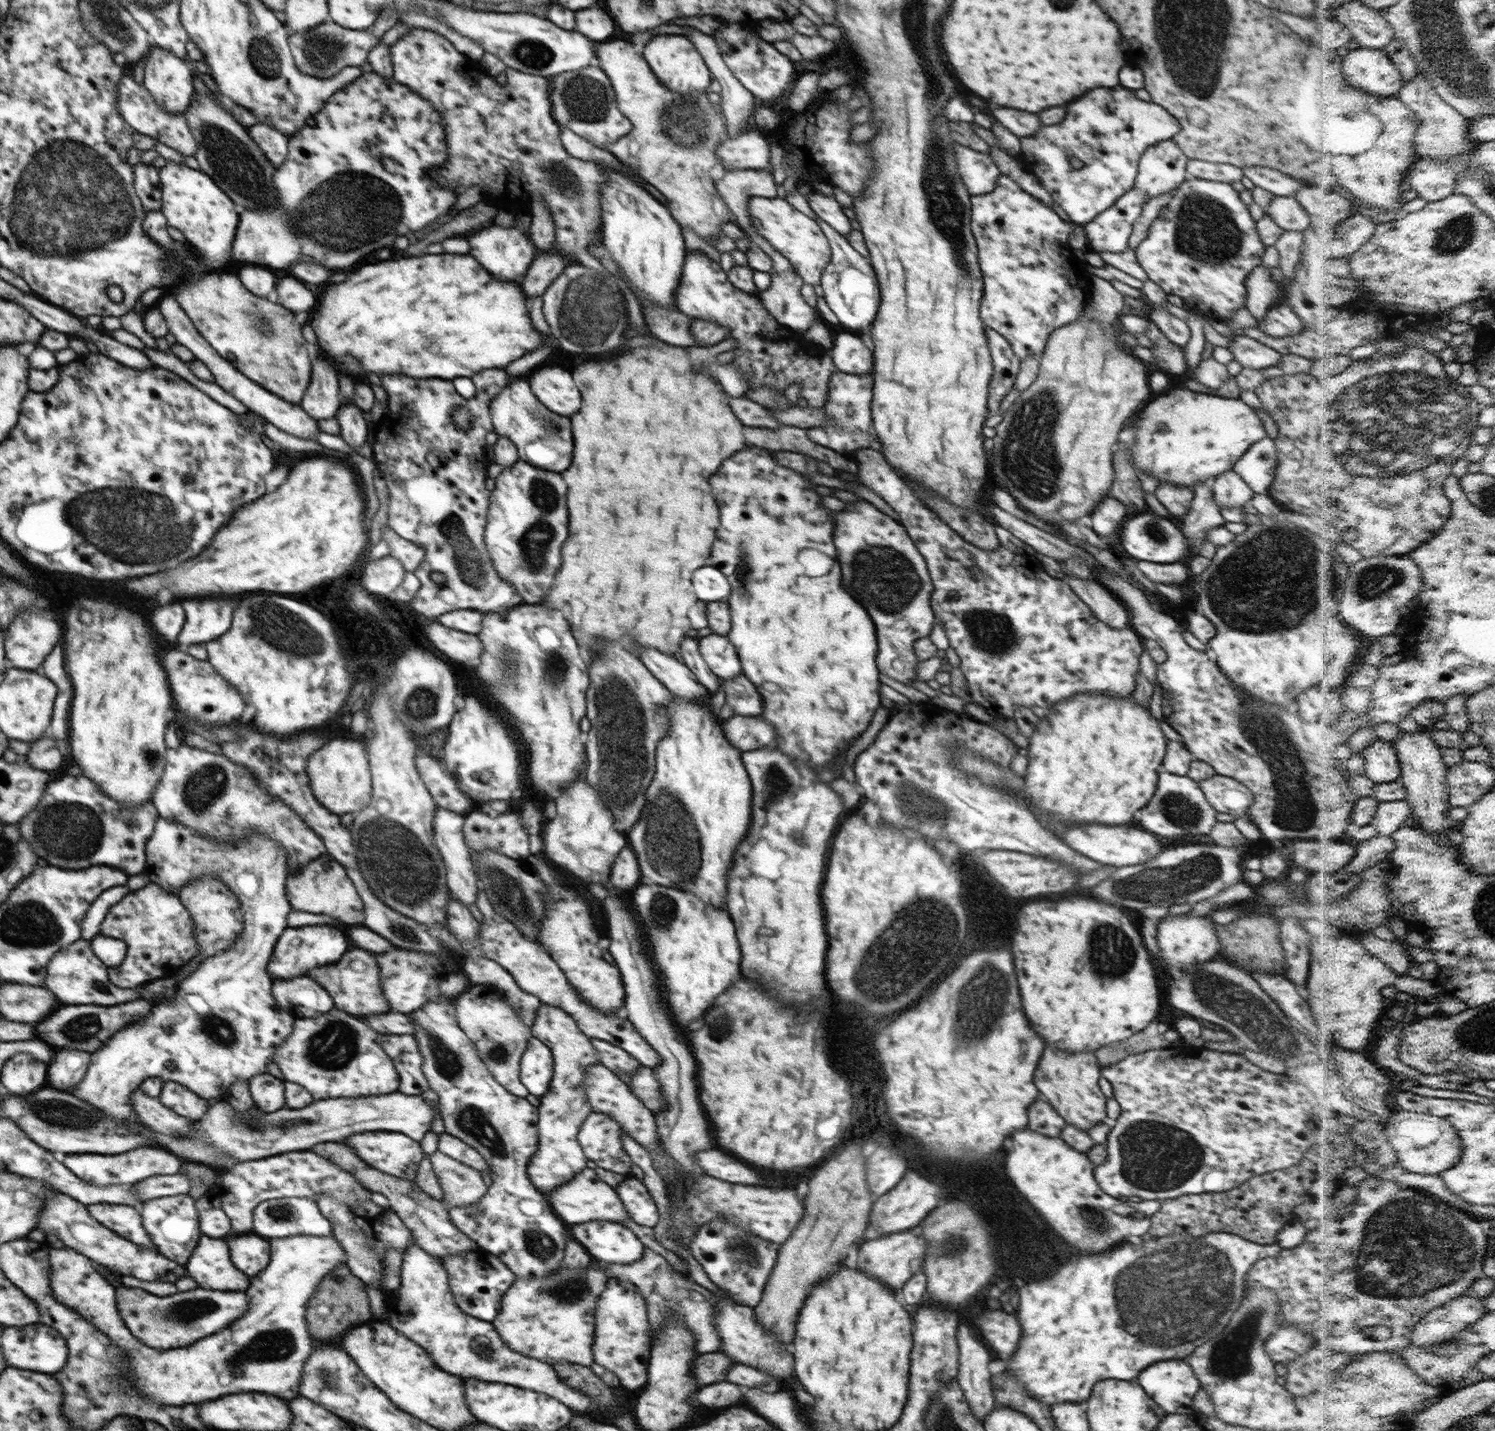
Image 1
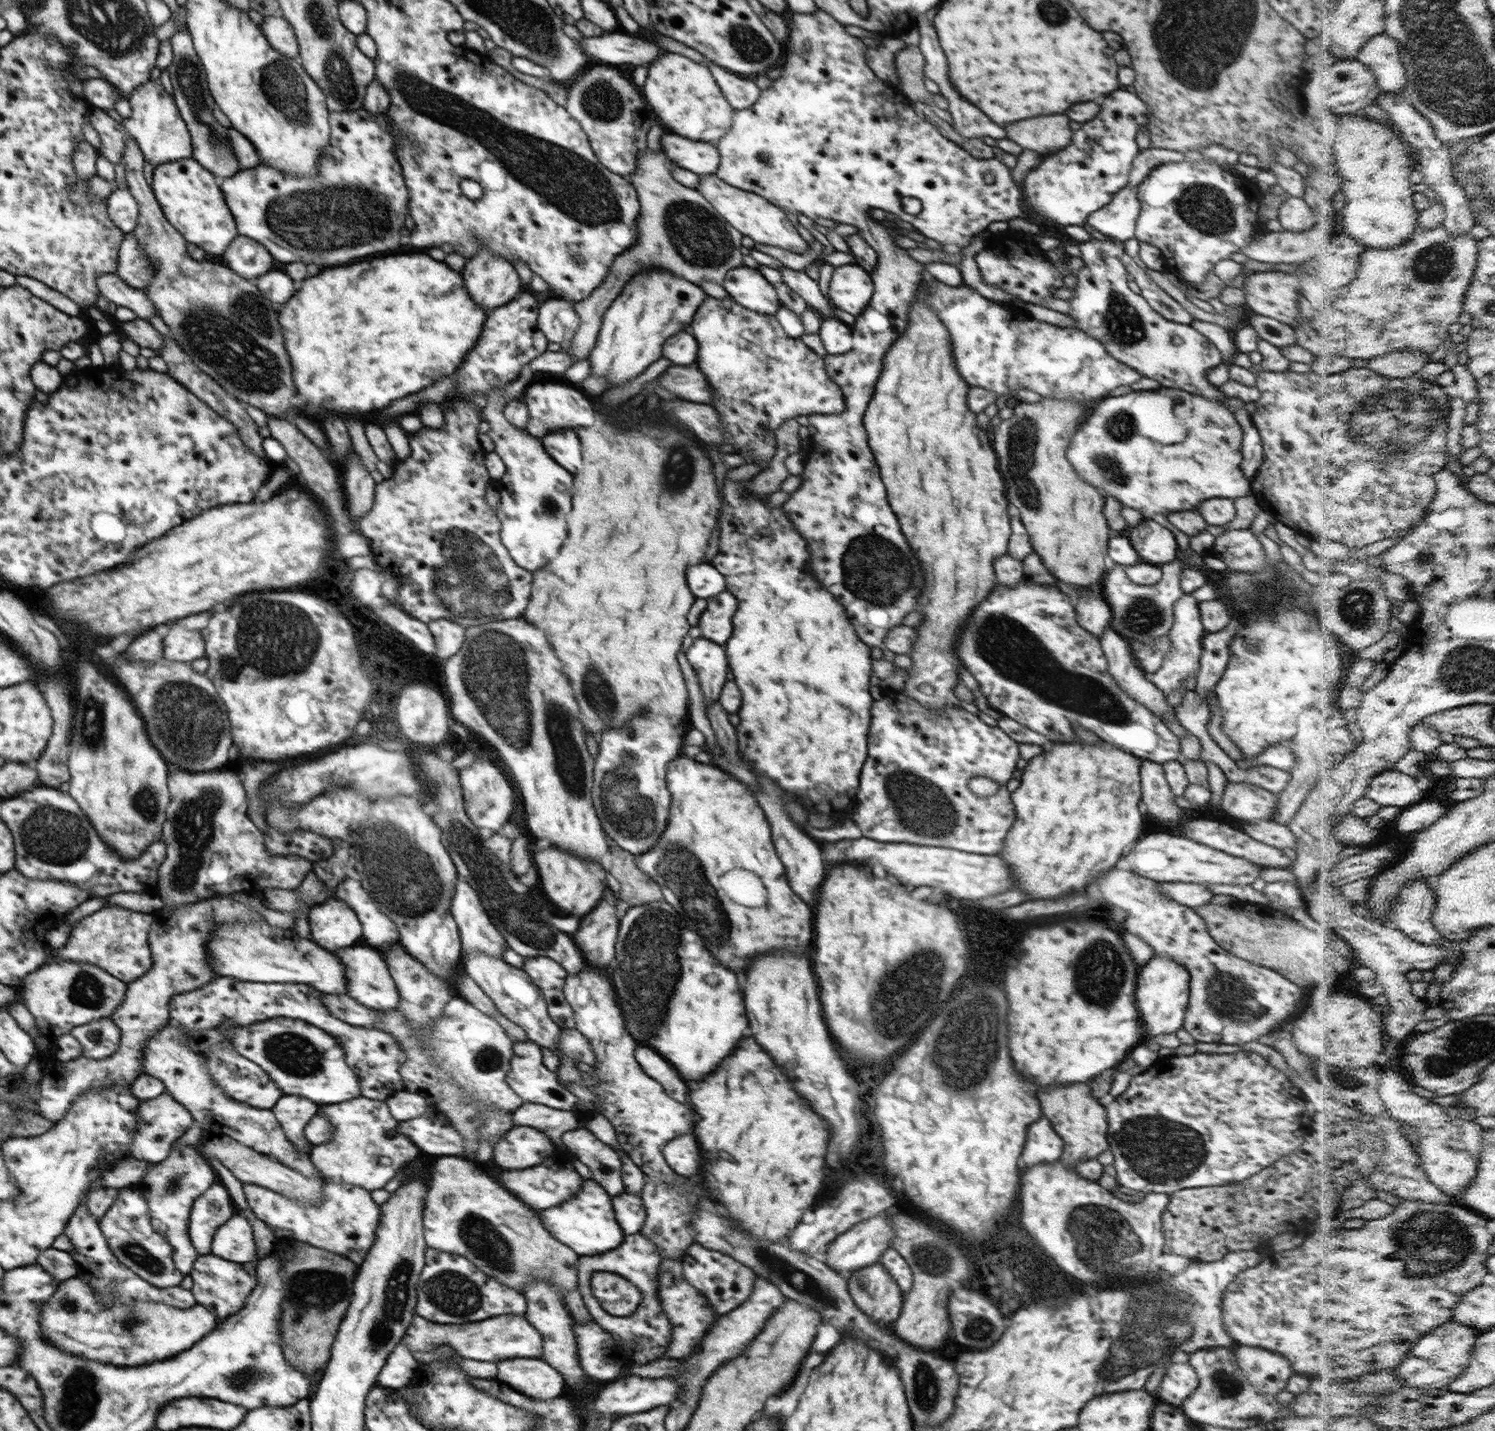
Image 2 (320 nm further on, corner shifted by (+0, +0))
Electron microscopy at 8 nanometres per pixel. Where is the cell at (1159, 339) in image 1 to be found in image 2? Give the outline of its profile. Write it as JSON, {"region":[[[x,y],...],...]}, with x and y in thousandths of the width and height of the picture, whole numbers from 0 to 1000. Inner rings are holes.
{"region":[[[743,166],[742,167],[743,168],[730,167],[722,171],[725,186],[719,191],[720,198],[717,203],[717,208],[714,210],[718,215],[715,221],[718,222],[719,229],[734,238],[740,243],[740,247],[753,256],[756,256],[756,258],[760,259],[760,261],[763,261],[763,263],[775,266],[780,271],[791,273],[819,282],[821,277],[805,264],[805,261],[817,254],[817,247],[797,227],[784,225],[779,222],[769,214],[768,210],[763,205],[759,205],[755,201],[753,191],[756,190],[749,180],[749,178],[753,176],[752,168]]]}

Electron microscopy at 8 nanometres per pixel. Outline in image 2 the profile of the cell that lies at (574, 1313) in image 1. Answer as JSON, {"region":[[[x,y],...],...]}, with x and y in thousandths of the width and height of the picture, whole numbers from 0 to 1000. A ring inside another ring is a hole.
{"region":[[[342,918],[306,926],[293,926],[278,919],[271,932],[272,935],[270,935],[269,938],[275,945],[284,945],[284,943],[288,945],[289,942],[292,942],[292,941],[300,939],[309,949],[322,950],[322,952],[324,950],[333,952],[337,949],[361,949],[363,948],[363,933],[353,925],[351,920]]]}

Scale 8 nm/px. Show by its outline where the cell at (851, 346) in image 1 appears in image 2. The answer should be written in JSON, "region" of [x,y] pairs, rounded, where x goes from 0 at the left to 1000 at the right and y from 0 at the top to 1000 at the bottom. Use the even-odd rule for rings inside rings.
{"region":[[[561,222],[551,224],[546,233],[550,237],[553,247],[567,247],[570,245],[569,229]]]}

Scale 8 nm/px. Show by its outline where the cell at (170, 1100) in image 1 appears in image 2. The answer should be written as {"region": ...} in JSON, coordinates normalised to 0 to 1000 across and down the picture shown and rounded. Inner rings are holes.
{"region":[[[110,763],[104,767],[94,769],[92,775],[92,790],[88,796],[86,809],[101,813],[108,812],[112,808],[116,797],[120,795],[130,783],[127,777],[112,763]]]}

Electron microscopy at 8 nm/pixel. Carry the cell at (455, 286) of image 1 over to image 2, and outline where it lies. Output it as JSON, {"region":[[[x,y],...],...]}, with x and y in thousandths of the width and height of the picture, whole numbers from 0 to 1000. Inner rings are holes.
{"region":[[[270,177],[222,187],[205,194],[203,200],[194,208],[193,215],[189,214],[186,224],[195,253],[195,264],[203,280],[202,288],[206,292],[214,292],[223,288],[245,289],[247,287],[254,287],[262,280],[277,275],[289,270],[293,264],[302,261],[312,246],[317,243],[325,218],[312,207],[308,191],[302,190],[298,184],[285,177]]]}

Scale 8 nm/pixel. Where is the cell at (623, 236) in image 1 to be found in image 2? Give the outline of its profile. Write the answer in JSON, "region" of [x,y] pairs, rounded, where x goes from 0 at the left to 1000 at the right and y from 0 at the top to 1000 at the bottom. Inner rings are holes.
{"region":[[[432,187],[426,190],[404,219],[399,240],[393,249],[395,256],[396,256],[396,262],[407,265],[408,271],[415,270],[415,269],[424,266],[425,263],[431,261],[435,255],[443,249],[443,242],[444,242],[444,239],[453,232],[462,232],[462,226],[472,208],[473,205],[471,205],[470,201],[452,193],[446,189]]]}

